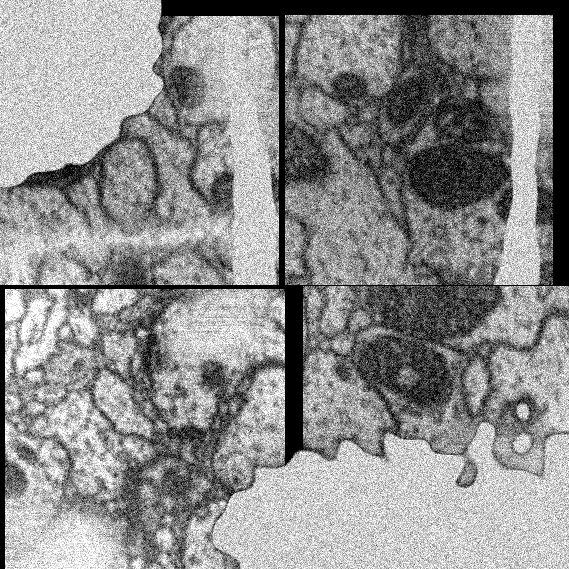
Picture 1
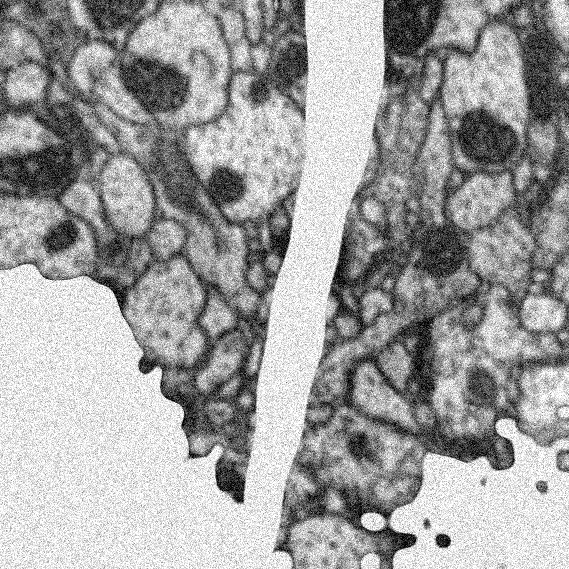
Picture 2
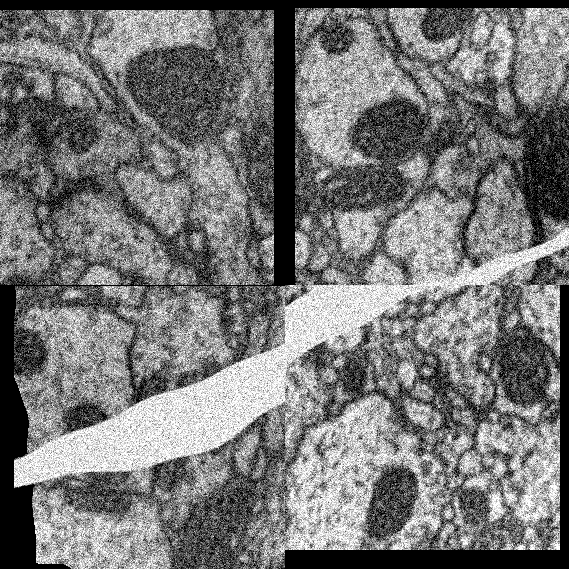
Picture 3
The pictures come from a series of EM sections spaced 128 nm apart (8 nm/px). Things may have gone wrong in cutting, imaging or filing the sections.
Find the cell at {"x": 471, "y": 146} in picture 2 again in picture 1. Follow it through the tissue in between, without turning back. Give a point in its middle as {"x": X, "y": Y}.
{"x": 538, "y": 394}

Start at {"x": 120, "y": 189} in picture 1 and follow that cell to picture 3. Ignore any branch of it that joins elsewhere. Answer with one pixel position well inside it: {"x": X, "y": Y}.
{"x": 500, "y": 240}

